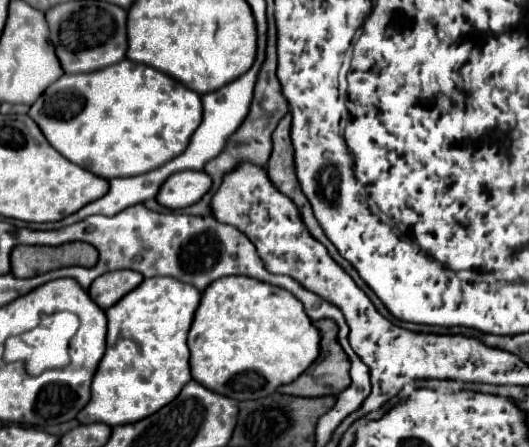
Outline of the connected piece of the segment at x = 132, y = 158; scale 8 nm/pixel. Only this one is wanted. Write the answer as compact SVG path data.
M126 59L94 73L62 75L32 103L28 115L42 129L48 143L68 161L102 179L114 179L146 173L136 169L158 169L178 157L188 147L192 133L202 121L202 103L200 95L186 89L182 83L148 65Z

